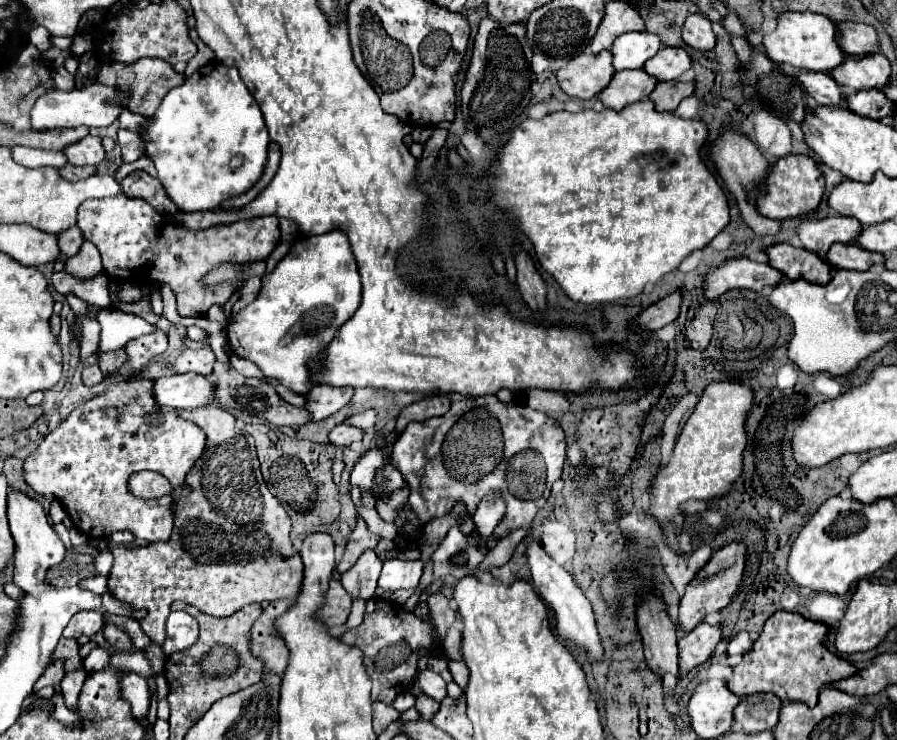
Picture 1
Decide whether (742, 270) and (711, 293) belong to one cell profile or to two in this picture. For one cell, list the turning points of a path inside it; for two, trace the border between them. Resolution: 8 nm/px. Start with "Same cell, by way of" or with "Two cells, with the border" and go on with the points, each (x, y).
Same cell, by way of (724, 272)

